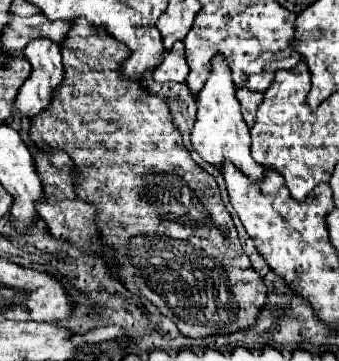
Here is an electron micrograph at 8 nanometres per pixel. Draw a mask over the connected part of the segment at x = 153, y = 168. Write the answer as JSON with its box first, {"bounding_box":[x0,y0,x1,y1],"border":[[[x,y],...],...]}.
{"bounding_box":[28,16,266,338],"border":[[[82,16],[72,20],[72,26],[70,26],[70,30],[68,30],[68,34],[64,38],[64,44],[60,46],[60,54],[62,54],[62,64],[64,64],[64,80],[54,90],[54,96],[52,96],[48,108],[42,110],[40,114],[36,114],[30,120],[28,136],[42,150],[64,150],[72,158],[72,162],[74,162],[74,168],[72,168],[74,192],[76,192],[78,200],[82,200],[86,204],[92,204],[98,210],[98,214],[96,214],[98,234],[100,234],[100,240],[108,248],[118,252],[118,258],[120,258],[118,260],[118,264],[120,264],[118,276],[120,276],[120,282],[130,292],[148,298],[154,306],[158,306],[158,310],[162,314],[170,316],[170,320],[174,320],[174,324],[178,326],[178,330],[184,336],[204,338],[204,336],[210,336],[210,334],[232,334],[232,332],[238,332],[238,330],[244,330],[244,328],[252,326],[256,316],[258,316],[258,308],[262,308],[262,304],[266,304],[266,286],[264,286],[262,278],[254,272],[248,256],[242,250],[236,226],[232,222],[232,216],[224,208],[224,202],[220,198],[220,190],[218,190],[216,180],[190,158],[190,152],[182,144],[180,132],[172,124],[172,118],[170,118],[170,112],[166,108],[164,98],[162,96],[152,96],[152,94],[146,92],[146,88],[142,84],[130,84],[130,80],[120,76],[118,68],[120,68],[122,60],[126,60],[126,56],[130,56],[128,48],[122,42],[114,40],[110,34],[96,32],[94,26],[86,18],[82,18]]]}

